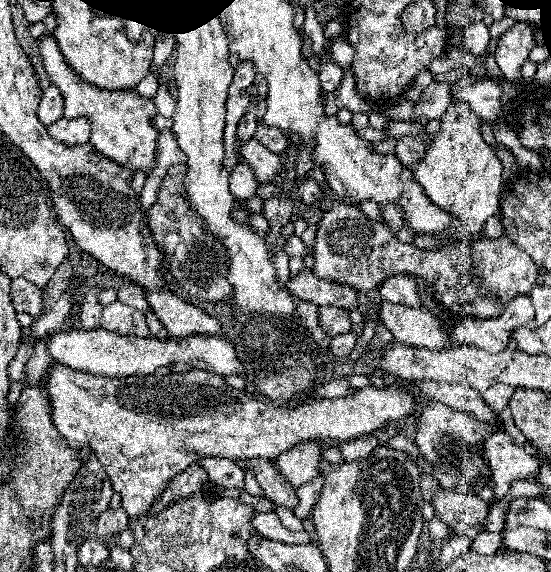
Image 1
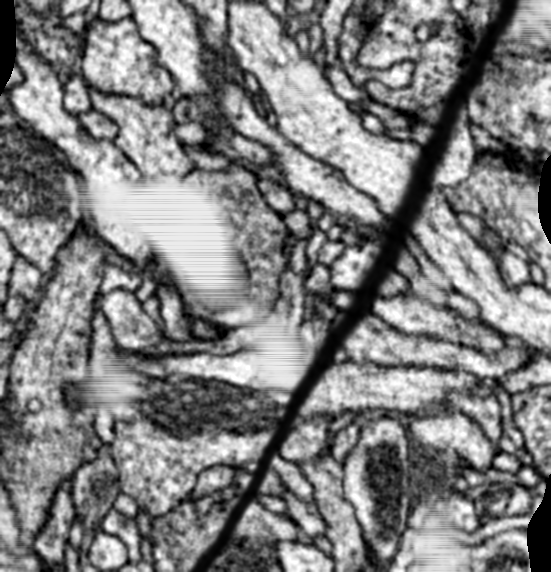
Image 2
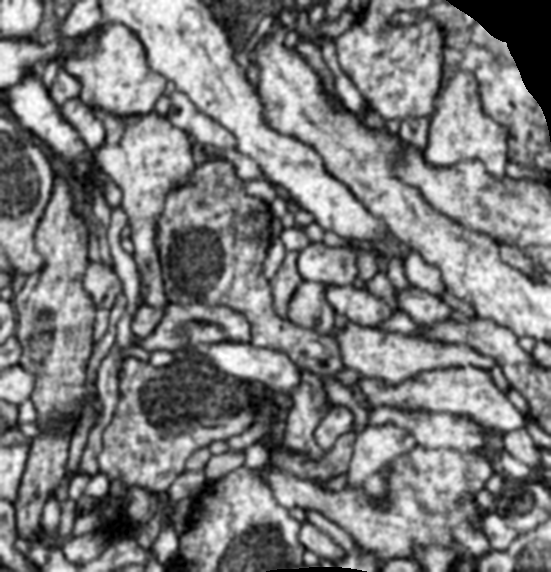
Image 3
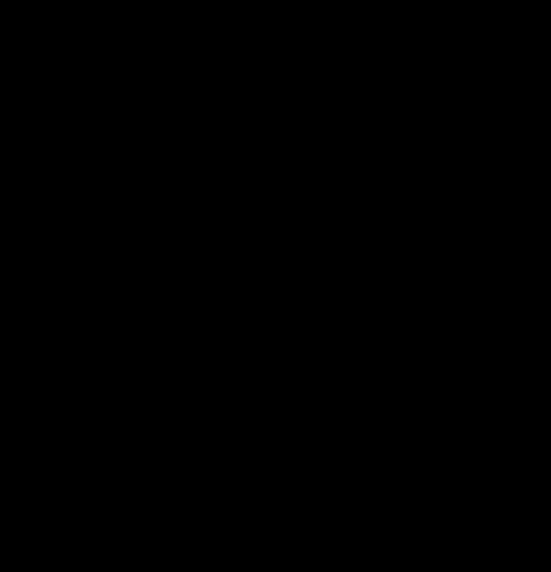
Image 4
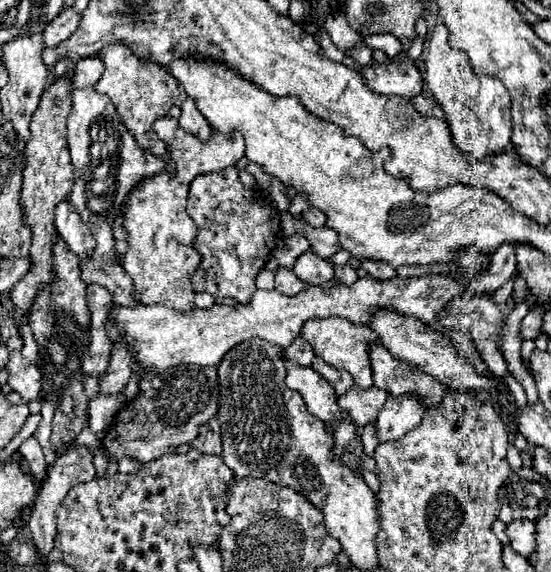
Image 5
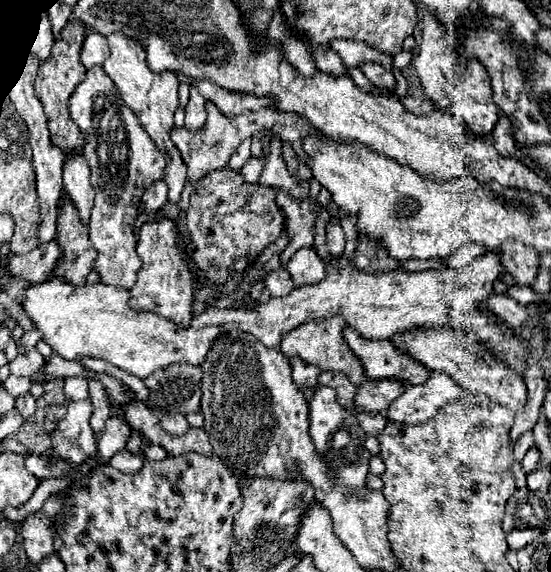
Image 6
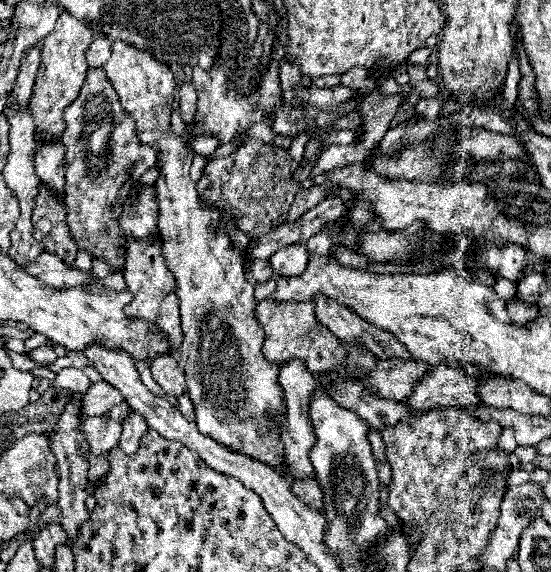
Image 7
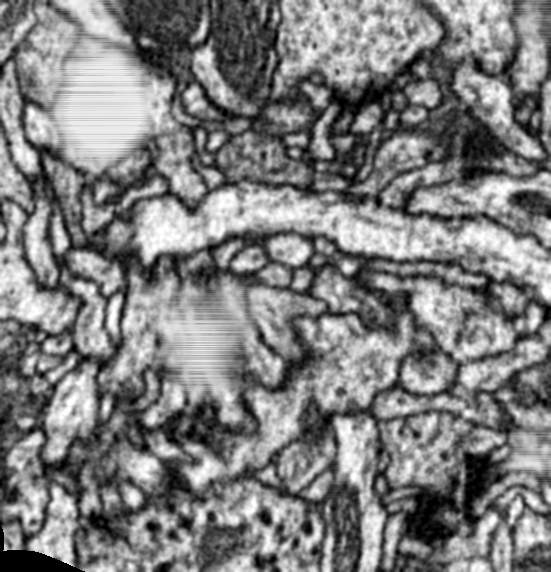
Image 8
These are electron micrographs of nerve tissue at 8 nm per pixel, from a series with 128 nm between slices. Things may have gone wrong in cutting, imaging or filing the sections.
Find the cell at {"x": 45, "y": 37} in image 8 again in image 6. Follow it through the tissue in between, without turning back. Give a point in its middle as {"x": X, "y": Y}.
{"x": 56, "y": 79}

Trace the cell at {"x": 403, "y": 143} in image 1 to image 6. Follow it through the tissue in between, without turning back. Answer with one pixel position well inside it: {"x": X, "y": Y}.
{"x": 416, "y": 105}

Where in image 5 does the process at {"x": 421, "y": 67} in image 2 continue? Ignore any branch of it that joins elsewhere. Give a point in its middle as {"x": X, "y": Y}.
{"x": 399, "y": 77}

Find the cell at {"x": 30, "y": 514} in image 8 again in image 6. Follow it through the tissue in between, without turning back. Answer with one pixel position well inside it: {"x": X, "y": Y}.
{"x": 2, "y": 482}

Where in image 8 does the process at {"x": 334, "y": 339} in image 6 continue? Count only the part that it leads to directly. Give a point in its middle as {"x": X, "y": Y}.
{"x": 271, "y": 309}

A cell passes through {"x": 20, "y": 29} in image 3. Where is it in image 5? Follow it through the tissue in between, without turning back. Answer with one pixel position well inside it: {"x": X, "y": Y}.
{"x": 28, "y": 78}

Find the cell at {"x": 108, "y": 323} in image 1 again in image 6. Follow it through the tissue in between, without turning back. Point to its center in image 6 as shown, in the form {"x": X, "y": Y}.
{"x": 77, "y": 173}

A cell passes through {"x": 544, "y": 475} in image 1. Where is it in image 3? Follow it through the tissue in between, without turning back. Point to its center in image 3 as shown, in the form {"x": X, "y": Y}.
{"x": 513, "y": 467}

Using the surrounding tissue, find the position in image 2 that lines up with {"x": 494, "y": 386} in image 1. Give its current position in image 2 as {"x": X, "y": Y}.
{"x": 489, "y": 382}

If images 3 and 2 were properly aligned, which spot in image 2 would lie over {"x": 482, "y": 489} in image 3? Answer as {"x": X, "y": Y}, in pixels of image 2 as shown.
{"x": 463, "y": 481}

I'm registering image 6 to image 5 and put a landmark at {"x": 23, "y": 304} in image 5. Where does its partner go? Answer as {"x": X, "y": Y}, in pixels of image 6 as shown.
{"x": 29, "y": 295}

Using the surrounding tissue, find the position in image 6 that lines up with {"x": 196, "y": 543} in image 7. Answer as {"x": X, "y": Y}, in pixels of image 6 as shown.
{"x": 206, "y": 566}

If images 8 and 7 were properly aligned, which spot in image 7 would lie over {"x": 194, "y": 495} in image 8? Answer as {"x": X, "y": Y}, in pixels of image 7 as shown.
{"x": 178, "y": 481}

